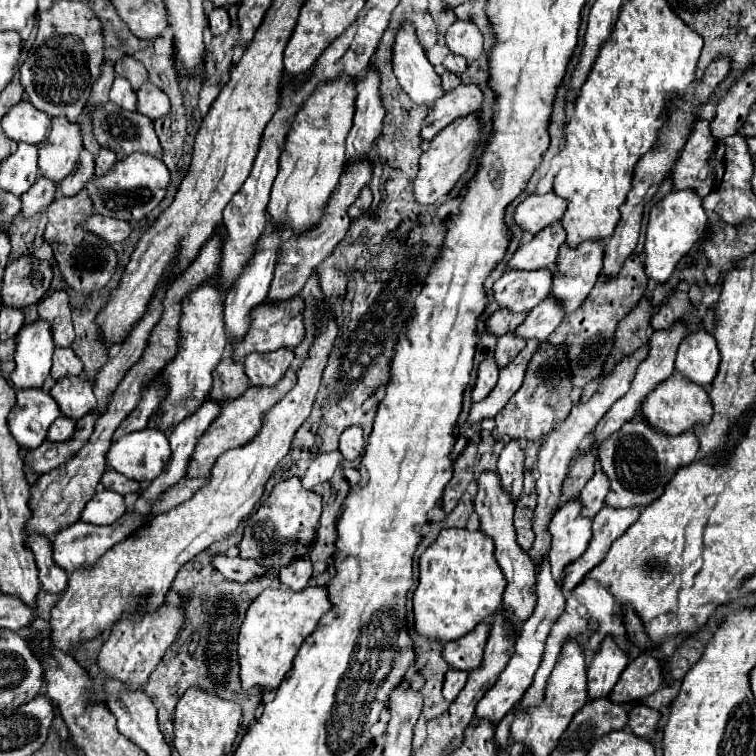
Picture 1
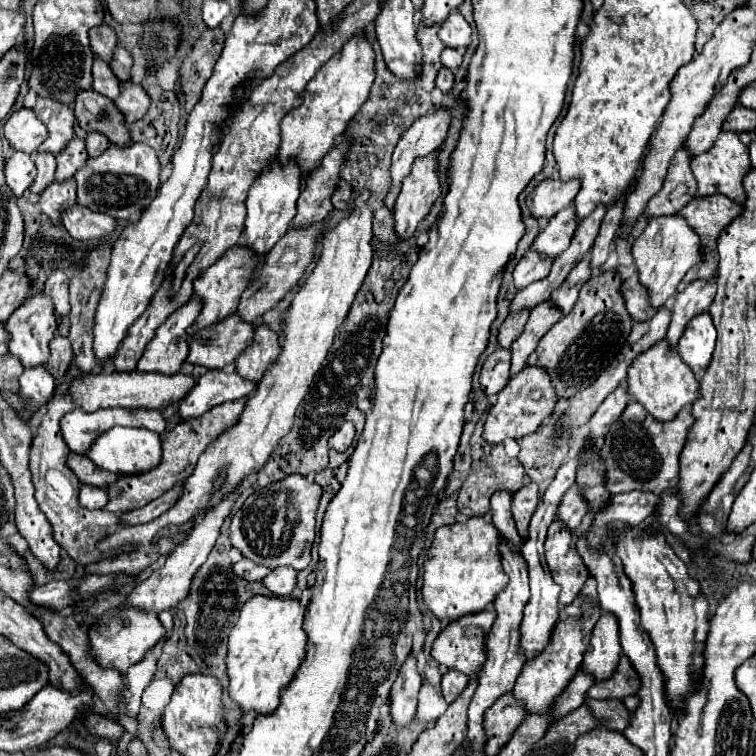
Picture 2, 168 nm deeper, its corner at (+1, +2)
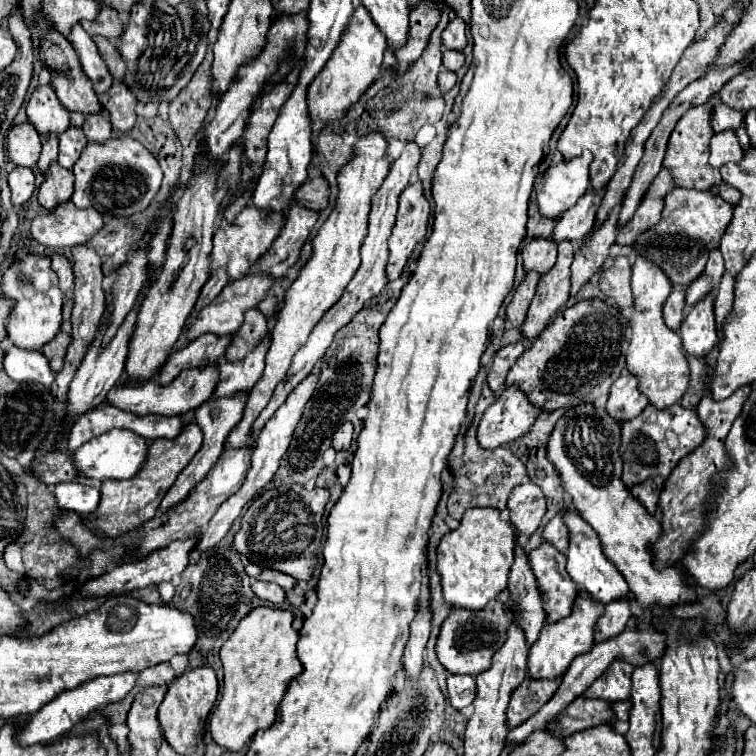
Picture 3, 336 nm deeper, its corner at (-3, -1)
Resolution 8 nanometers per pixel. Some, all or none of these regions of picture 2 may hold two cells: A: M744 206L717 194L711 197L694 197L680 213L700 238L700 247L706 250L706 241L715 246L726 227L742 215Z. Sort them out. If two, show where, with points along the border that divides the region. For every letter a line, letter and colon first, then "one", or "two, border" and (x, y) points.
A: one

